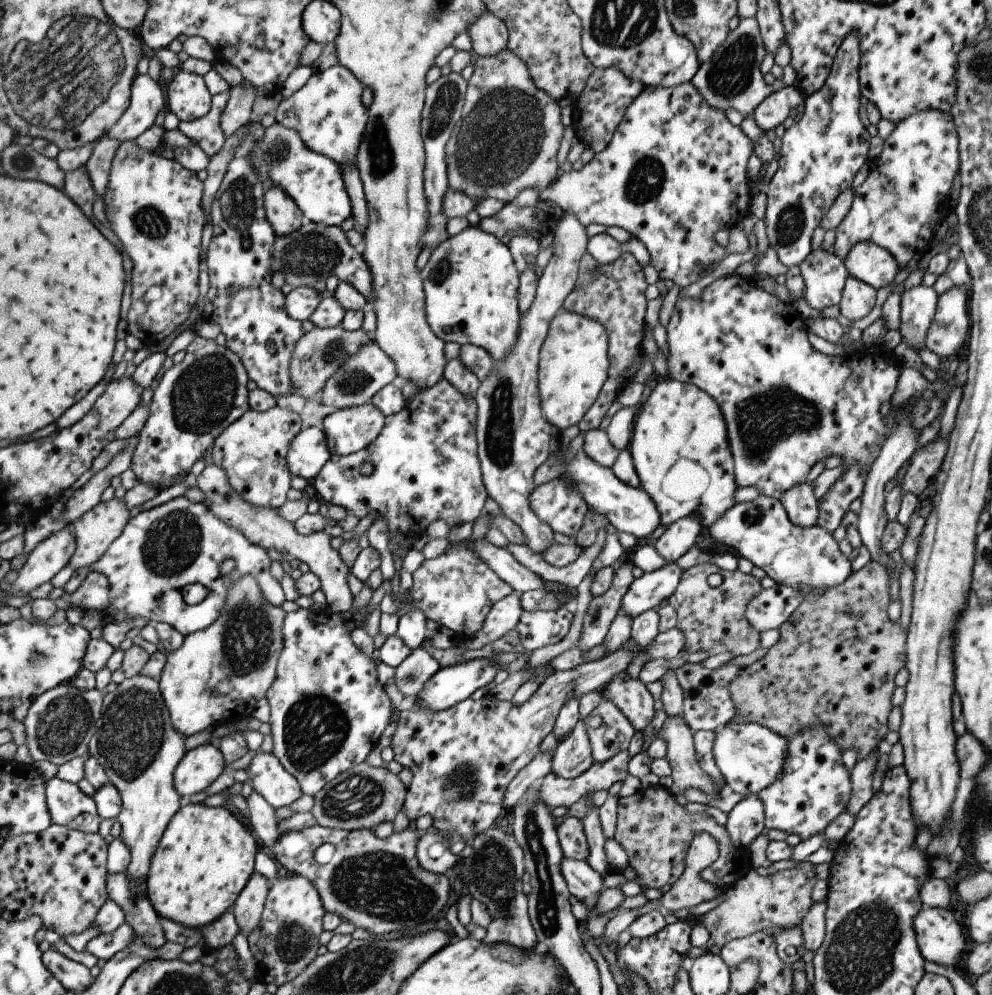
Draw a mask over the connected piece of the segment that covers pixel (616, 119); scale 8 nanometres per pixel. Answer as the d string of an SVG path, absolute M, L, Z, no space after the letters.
M616 68L594 69L584 90L572 106L575 136L595 153L602 152L611 141L613 134L624 118L632 101L644 90L645 86L637 80L624 76Z

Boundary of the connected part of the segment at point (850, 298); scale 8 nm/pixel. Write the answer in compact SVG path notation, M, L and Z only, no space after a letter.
M849 276L839 302L843 322L854 322L868 316L876 306L876 292L872 285Z

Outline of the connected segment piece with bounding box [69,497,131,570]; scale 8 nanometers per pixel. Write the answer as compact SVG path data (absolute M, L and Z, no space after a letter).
M123 498L100 501L85 512L72 523L77 547L69 566L78 570L94 564L123 533L130 519L130 510Z

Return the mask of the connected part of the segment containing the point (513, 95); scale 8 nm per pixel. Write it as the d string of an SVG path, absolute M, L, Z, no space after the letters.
M508 48L493 57L474 56L472 64L474 66L474 72L471 78L467 81L467 91L462 109L462 118L452 131L452 136L446 143L445 148L449 188L452 191L464 193L470 198L494 197L505 203L512 202L521 190L535 188L542 191L545 188L548 188L561 173L556 155L558 154L558 148L560 148L560 141L562 140L565 126L562 125L562 122L560 121L560 107L558 106L558 101L554 100L551 96L548 96L546 92L536 88L536 85L528 72L526 63Z

